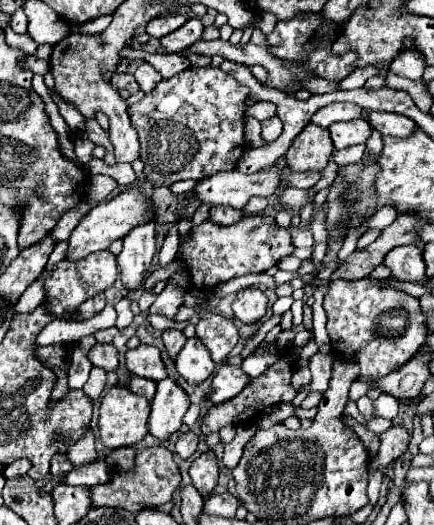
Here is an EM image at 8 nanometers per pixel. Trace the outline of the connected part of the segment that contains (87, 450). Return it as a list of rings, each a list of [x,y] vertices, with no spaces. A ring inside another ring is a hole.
[[[88,432],[80,442],[76,442],[74,446],[70,446],[70,450],[68,450],[68,458],[72,460],[74,466],[90,464],[90,462],[96,458],[94,436],[92,436],[92,432]]]

